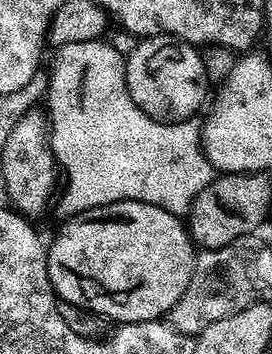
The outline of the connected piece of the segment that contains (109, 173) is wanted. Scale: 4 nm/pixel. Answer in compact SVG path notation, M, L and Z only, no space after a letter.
M89 39L57 48L53 52L54 68L48 71L44 107L48 112L50 149L61 174L66 174L66 184L61 184L56 199L61 218L67 220L93 207L120 201L140 201L179 217L189 216L192 201L216 177L216 168L202 147L202 123L197 118L183 123L158 123L145 115L128 93L123 52L102 42Z

